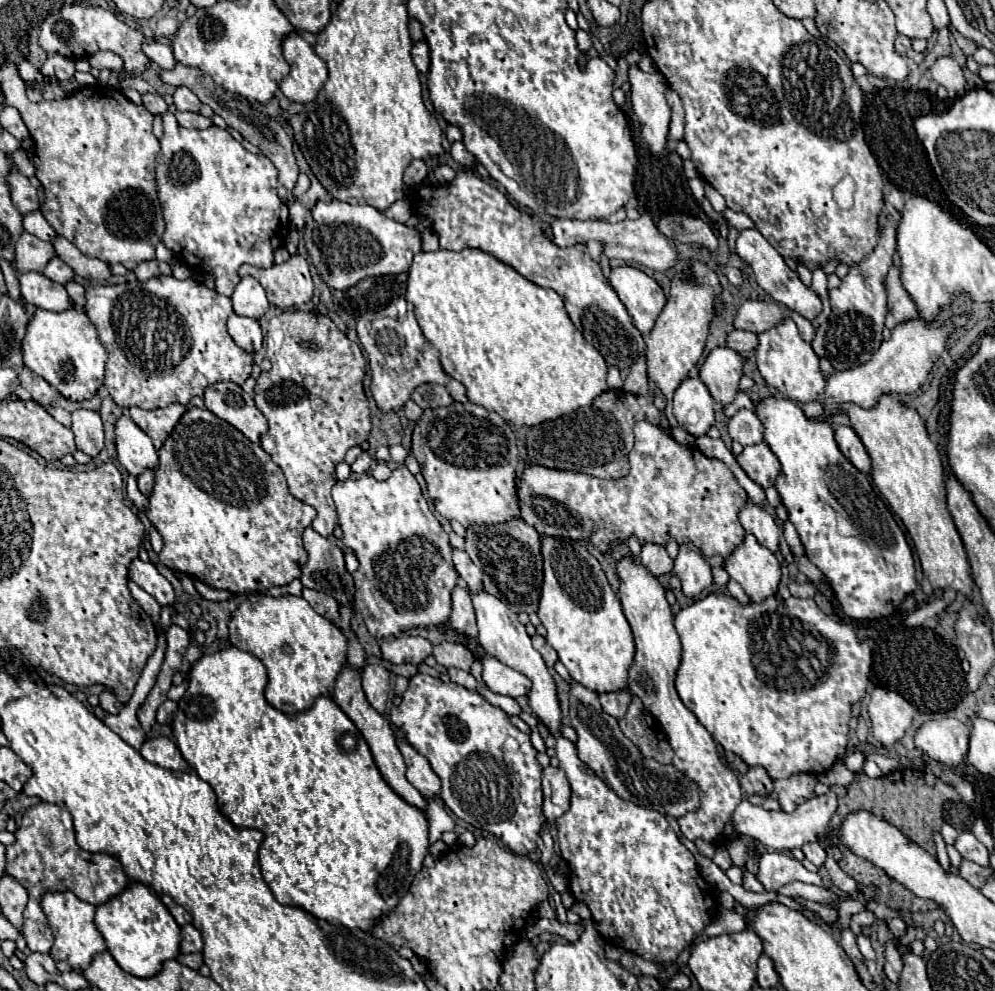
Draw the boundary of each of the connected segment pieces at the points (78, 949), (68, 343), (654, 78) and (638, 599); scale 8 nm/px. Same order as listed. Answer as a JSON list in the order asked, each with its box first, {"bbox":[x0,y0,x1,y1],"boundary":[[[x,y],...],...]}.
[{"bbox":[41,890,107,970],"boundary":[[[67,890],[67,892],[45,892],[41,898],[41,908],[43,908],[47,922],[51,926],[51,932],[55,936],[55,944],[51,948],[51,958],[55,962],[65,960],[67,964],[71,964],[73,970],[83,970],[91,964],[91,960],[97,952],[107,950],[101,932],[93,924],[95,906],[79,900],[71,890]]]},{"bbox":[23,308,107,402],"boundary":[[[37,308],[27,324],[23,338],[23,364],[49,382],[61,396],[73,402],[83,402],[95,396],[103,384],[103,372],[107,364],[107,352],[99,344],[95,326],[85,312],[75,308],[63,312],[49,312]]]},{"bbox":[629,64,669,154],"boundary":[[[637,64],[629,66],[631,104],[641,124],[641,136],[653,154],[661,154],[669,132],[669,106],[665,94],[669,90],[667,80],[659,72],[643,72]]]},{"bbox":[615,554,743,842],"boundary":[[[631,554],[617,560],[615,564],[619,586],[619,598],[625,612],[625,618],[635,636],[635,666],[629,668],[629,690],[641,698],[643,706],[655,716],[661,724],[667,740],[675,752],[673,766],[695,780],[701,790],[701,810],[695,814],[687,814],[679,818],[679,826],[685,838],[689,840],[707,840],[719,842],[721,832],[731,818],[737,804],[743,800],[743,790],[739,786],[739,778],[731,772],[717,754],[717,744],[711,734],[703,728],[697,716],[685,708],[677,690],[675,690],[675,672],[681,664],[681,642],[679,634],[673,626],[673,612],[665,598],[665,588],[657,580],[655,574],[647,572],[641,562],[637,562]]]}]

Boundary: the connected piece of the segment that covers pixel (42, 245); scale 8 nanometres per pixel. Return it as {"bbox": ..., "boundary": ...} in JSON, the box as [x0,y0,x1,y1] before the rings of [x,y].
{"bbox":[13,232,55,272],"boundary":[[[23,232],[17,240],[17,252],[15,252],[15,262],[13,266],[21,272],[43,272],[45,264],[55,256],[55,250],[51,242],[43,242],[37,236]]]}

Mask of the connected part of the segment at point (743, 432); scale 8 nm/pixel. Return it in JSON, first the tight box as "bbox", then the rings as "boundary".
{"bbox":[727,410,763,446],"boundary":[[[739,410],[729,420],[727,428],[729,428],[729,436],[743,446],[763,442],[763,422],[757,418],[753,410]]]}

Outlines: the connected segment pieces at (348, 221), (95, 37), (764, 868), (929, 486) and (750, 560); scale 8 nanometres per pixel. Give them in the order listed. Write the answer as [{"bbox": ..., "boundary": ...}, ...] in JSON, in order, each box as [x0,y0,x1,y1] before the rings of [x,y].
[{"bbox":[301,200,421,290],"boundary":[[[317,200],[301,232],[307,256],[321,280],[333,290],[349,290],[367,276],[407,272],[413,256],[421,252],[421,238],[413,228],[381,216],[369,204]]]},{"bbox":[39,4,147,72],"boundary":[[[71,4],[71,6],[63,6],[59,14],[51,14],[47,16],[47,20],[41,24],[39,30],[39,46],[47,52],[47,54],[61,54],[67,58],[83,58],[83,56],[91,56],[97,50],[111,50],[117,52],[119,56],[123,56],[125,60],[125,72],[143,72],[145,64],[147,64],[147,56],[141,50],[141,44],[147,38],[129,28],[127,24],[123,24],[121,20],[117,20],[117,16],[109,10],[103,8],[87,8],[81,4]]]},{"bbox":[757,852,821,890],"boundary":[[[765,852],[759,858],[759,872],[757,880],[767,890],[779,890],[781,886],[787,886],[791,882],[805,882],[821,886],[821,876],[815,872],[809,872],[803,868],[799,860],[793,856],[777,854],[777,852]]]},{"bbox":[841,394,973,596],"boundary":[[[883,394],[873,408],[841,404],[841,414],[849,416],[851,428],[861,438],[871,456],[871,478],[892,512],[905,524],[917,550],[923,574],[935,588],[955,588],[971,596],[973,578],[961,536],[947,510],[945,472],[937,446],[931,442],[921,416],[903,406],[895,394]]]},{"bbox":[725,534,781,602],"boundary":[[[747,534],[745,540],[731,552],[725,560],[725,570],[729,576],[739,582],[753,602],[777,592],[781,580],[781,566],[777,556],[761,546],[753,534]]]}]

